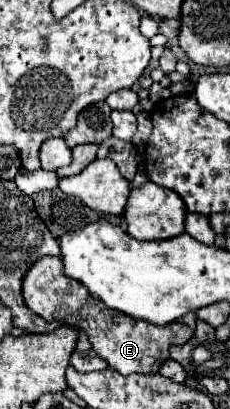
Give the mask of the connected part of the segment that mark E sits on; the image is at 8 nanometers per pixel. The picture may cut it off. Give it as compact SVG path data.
M39 258L23 278L21 284L25 306L47 322L59 320L69 326L83 328L89 336L93 350L107 360L107 364L119 374L153 374L167 360L167 352L171 344L185 344L193 336L193 330L185 324L169 324L169 326L153 326L149 322L133 320L125 314L109 316L109 310L101 306L95 298L89 298L89 292L79 282L65 278L61 274L61 258Z

